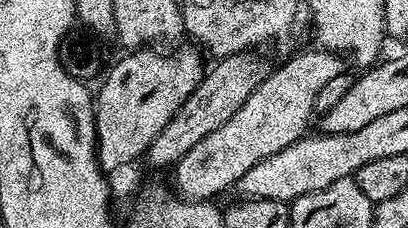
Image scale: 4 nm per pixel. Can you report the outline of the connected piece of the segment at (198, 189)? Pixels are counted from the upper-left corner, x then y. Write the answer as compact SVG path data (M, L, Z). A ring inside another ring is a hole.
M318 47L310 48L289 58L284 65L276 69L274 66L229 123L221 123L217 131L201 139L197 147L189 147L185 156L175 162L174 192L178 196L189 201L211 201L218 193L238 183L249 167L257 167L257 163L277 155L277 151L289 147L308 132L307 124L311 117L316 116L313 102L317 100L321 86L345 69L345 61L340 54Z

